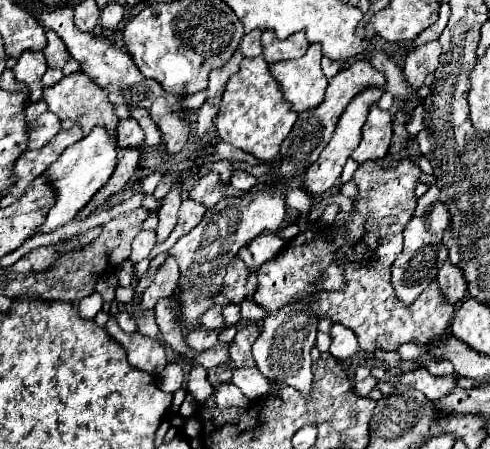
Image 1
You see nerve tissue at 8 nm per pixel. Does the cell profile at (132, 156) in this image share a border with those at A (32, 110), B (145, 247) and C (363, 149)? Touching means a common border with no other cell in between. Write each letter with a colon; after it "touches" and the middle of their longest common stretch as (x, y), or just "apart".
A: apart
B: apart
C: apart

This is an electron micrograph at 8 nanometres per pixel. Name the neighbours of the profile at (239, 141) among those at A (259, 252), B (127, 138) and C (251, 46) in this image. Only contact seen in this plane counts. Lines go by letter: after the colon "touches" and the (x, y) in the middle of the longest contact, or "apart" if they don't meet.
A: apart
B: apart
C: touches (252, 56)

